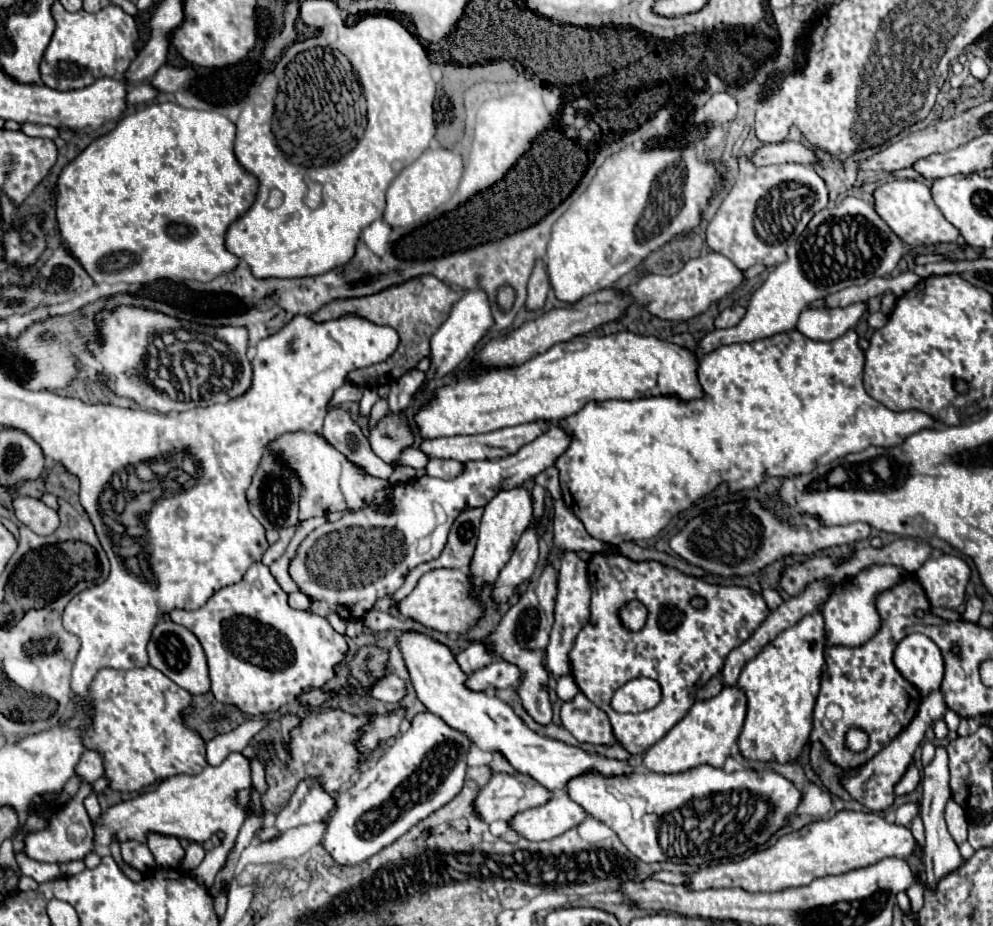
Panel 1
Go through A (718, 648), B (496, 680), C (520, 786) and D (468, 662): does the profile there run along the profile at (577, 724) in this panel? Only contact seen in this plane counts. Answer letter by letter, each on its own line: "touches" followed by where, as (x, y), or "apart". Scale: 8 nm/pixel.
A: touches (603, 710)
B: apart
C: apart
D: apart

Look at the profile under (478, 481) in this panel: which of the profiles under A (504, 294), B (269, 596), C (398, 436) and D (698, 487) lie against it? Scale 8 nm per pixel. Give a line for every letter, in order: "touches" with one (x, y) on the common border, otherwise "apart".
A: apart
B: touches (317, 613)
C: apart
D: touches (570, 441)

